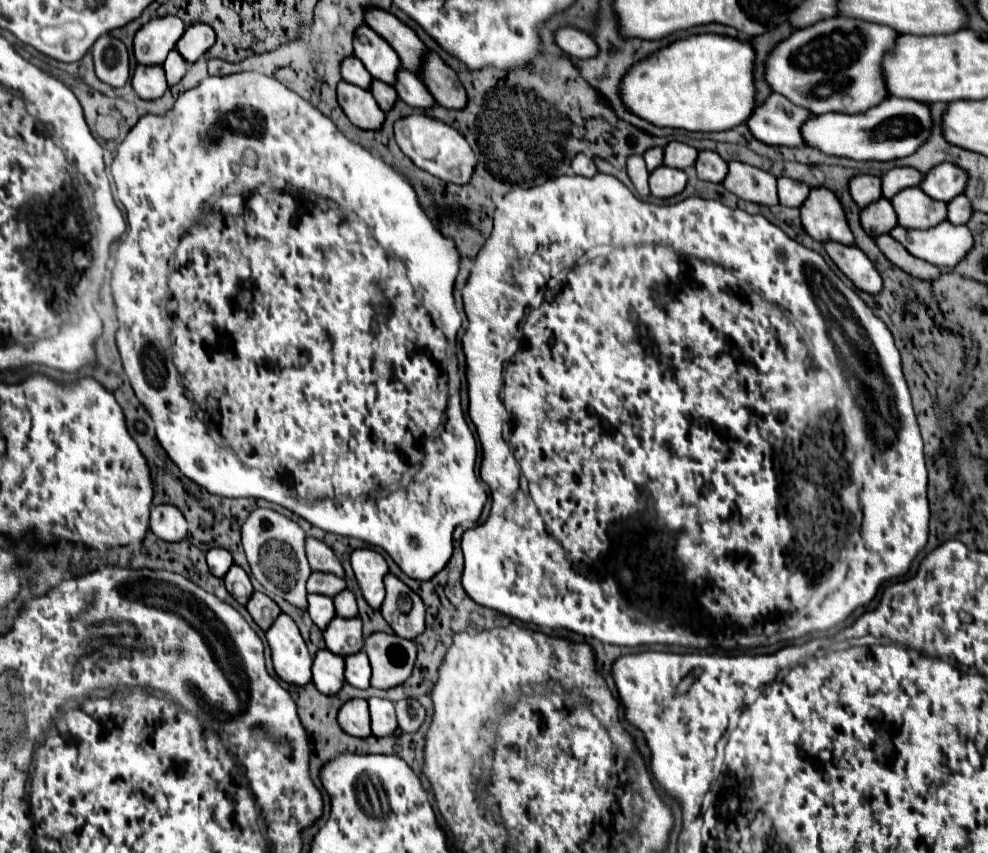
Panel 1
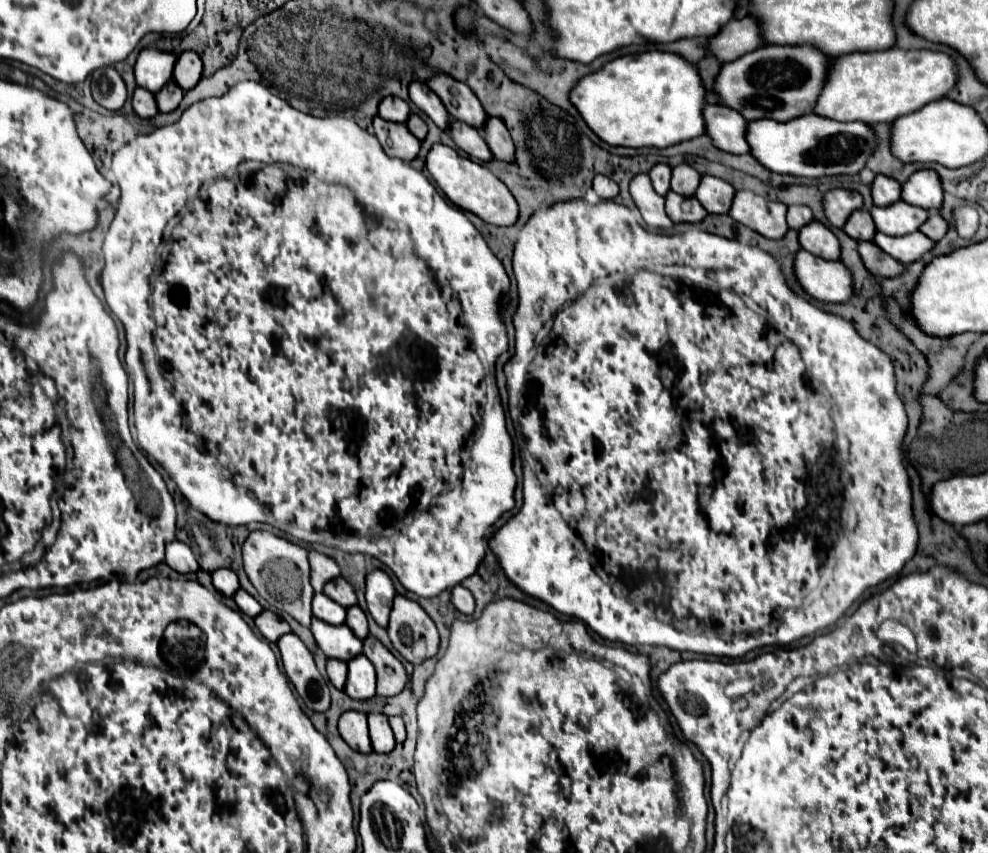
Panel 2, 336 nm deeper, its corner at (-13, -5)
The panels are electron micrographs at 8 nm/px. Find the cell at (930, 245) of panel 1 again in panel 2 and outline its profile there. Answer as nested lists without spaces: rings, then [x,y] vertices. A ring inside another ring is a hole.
[[[918,231],[904,237],[890,237],[884,233],[876,233],[874,243],[904,265],[914,263],[916,259],[924,257],[936,245],[936,241],[932,241],[930,237],[924,237],[924,233],[918,233]]]

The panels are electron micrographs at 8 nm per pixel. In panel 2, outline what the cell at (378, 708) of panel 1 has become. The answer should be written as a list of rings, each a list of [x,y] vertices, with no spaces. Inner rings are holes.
[[[370,713],[368,715],[368,727],[370,727],[370,739],[376,753],[388,753],[394,749],[394,733],[388,725],[388,717],[384,713]]]

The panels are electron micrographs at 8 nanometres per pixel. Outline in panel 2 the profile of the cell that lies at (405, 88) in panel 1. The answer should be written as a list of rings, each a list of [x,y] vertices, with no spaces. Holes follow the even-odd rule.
[[[450,117],[450,127],[448,127],[448,133],[452,137],[452,141],[462,149],[466,151],[470,157],[478,159],[478,161],[490,161],[492,159],[492,153],[482,137],[482,133],[466,123],[458,123],[454,121],[454,117]]]

